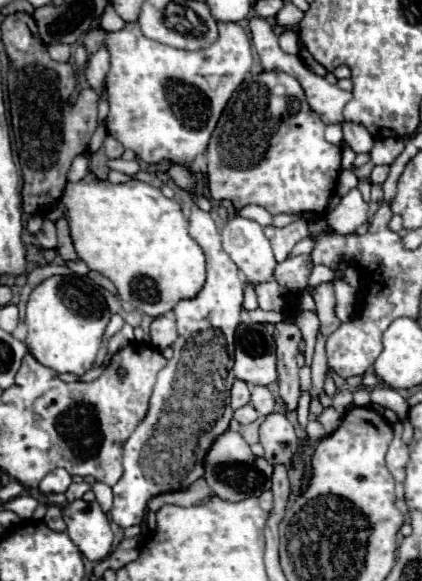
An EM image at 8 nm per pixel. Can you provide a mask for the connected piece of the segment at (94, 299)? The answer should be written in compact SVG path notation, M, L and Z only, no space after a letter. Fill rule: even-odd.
M50 276L30 294L26 306L26 346L42 366L60 374L72 372L82 376L96 360L110 316L104 296L86 276Z

